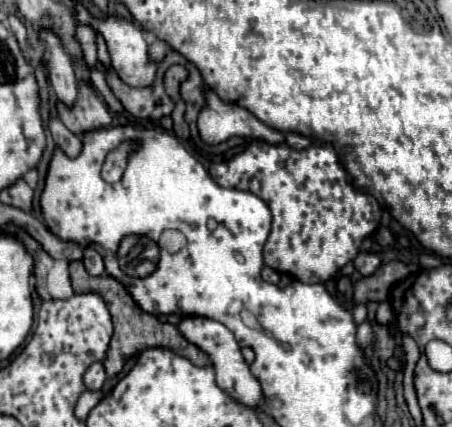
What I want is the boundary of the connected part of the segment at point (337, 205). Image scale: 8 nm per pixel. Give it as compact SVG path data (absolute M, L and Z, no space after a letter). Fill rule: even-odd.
M253 141L243 153L239 153L231 161L213 163L209 167L209 173L221 187L249 191L269 205L273 225L263 245L265 265L277 273L289 273L303 283L325 283L327 279L331 279L347 261L355 259L363 239L371 235L381 221L381 205L375 197L367 197L353 187L351 177L343 169L335 149L329 143L311 145L309 149L295 151L289 145L269 145L265 141Z

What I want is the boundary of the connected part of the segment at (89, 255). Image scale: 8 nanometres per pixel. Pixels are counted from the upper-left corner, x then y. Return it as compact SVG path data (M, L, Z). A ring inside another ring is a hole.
M85 247L83 249L83 265L85 265L89 275L103 275L105 273L103 259L101 259L101 255L93 247Z

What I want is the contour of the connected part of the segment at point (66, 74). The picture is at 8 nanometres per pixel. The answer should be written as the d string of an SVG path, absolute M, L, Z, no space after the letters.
M41 31L41 41L45 43L45 59L49 71L49 83L61 103L73 107L77 101L77 79L73 71L73 63L65 53L59 37L49 31Z

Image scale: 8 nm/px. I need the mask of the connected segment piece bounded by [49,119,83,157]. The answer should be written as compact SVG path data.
M51 119L49 129L51 129L51 135L53 135L53 141L57 143L57 147L59 147L67 157L77 157L77 155L81 153L81 149L83 149L81 135L69 131L59 119Z

